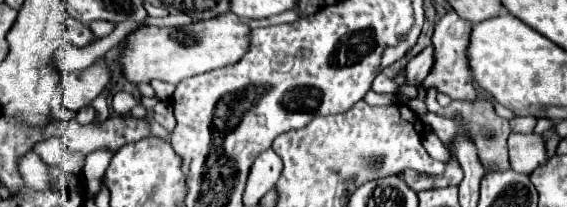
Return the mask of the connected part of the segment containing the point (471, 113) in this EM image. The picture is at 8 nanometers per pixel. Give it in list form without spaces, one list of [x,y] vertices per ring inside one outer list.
[[[435,88],[426,89],[424,103],[428,111],[434,113],[462,113],[466,117],[466,123],[472,125],[472,135],[474,143],[478,145],[478,155],[486,169],[498,167],[498,169],[508,169],[508,145],[506,139],[510,135],[510,125],[508,121],[500,121],[494,105],[490,101],[474,101],[474,103],[462,103],[462,101],[452,101],[450,107],[440,107],[436,100],[437,91]]]

